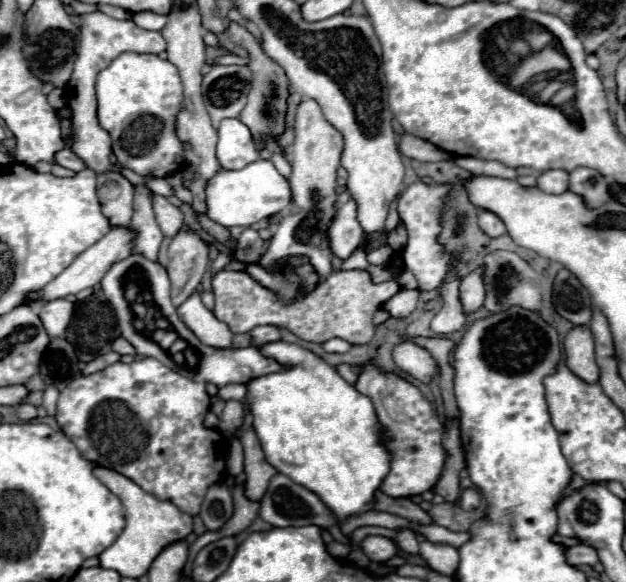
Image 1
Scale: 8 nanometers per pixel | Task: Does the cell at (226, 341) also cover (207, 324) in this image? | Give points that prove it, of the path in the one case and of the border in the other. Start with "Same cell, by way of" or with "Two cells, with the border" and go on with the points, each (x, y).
Same cell, by way of (214, 335)

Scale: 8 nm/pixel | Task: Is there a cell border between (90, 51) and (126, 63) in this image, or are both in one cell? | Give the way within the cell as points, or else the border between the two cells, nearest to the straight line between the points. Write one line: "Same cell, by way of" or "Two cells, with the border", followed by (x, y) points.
Two cells, with the border (113, 142), (110, 134), (100, 125), (98, 119), (96, 93), (98, 73), (108, 67), (118, 55), (125, 52), (159, 54)

